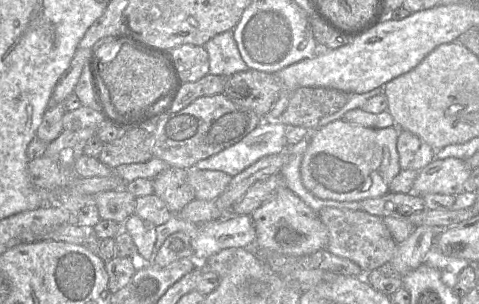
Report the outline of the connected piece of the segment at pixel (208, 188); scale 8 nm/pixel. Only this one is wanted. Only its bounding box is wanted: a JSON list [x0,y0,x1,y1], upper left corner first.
[187,167,232,201]

